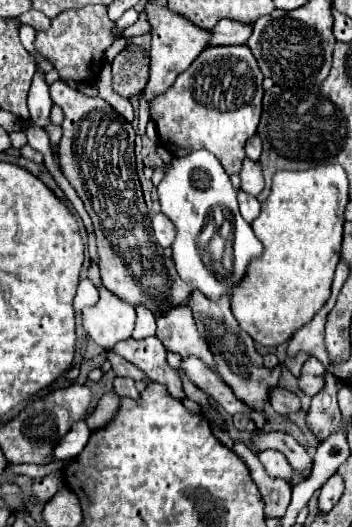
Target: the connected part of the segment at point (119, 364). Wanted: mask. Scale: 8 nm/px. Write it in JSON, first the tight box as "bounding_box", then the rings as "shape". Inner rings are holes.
{"bounding_box":[108,353,152,385],"shape":[[[108,353],[108,361],[112,363],[112,369],[116,371],[118,377],[130,377],[130,379],[134,379],[134,381],[144,381],[146,385],[152,383],[152,379],[148,379],[148,375],[140,373],[132,363],[128,363],[126,359],[122,359],[120,355],[116,355],[116,353]]]}

